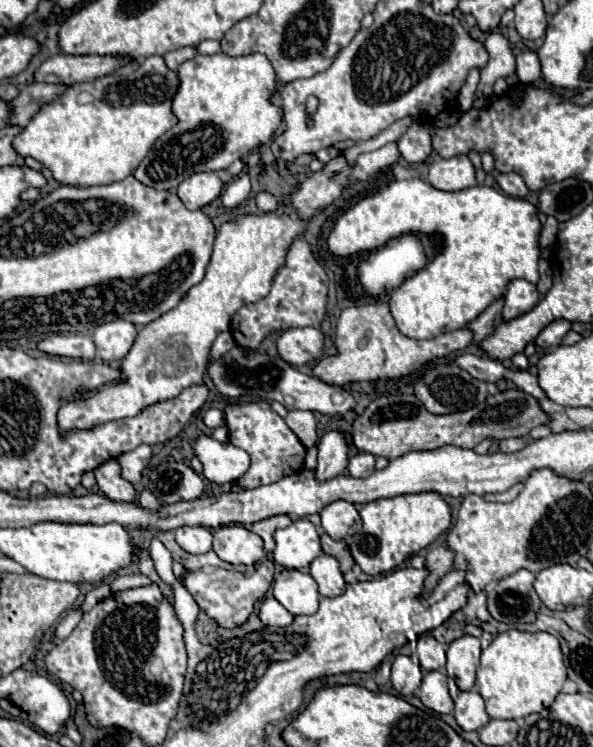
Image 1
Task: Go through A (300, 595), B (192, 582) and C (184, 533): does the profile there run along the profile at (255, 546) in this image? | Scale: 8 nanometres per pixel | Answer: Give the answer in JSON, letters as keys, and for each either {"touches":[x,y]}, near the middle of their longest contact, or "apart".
{"A":"apart","B":{"touches":[260,561]},"C":{"touches":[212,539]}}

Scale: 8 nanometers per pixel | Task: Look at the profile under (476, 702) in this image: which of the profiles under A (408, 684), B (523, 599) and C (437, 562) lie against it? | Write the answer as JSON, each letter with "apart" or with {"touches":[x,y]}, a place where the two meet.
{"A":"apart","B":"apart","C":"apart"}

